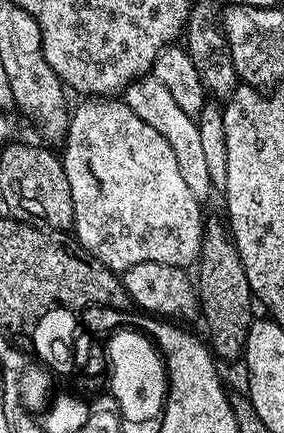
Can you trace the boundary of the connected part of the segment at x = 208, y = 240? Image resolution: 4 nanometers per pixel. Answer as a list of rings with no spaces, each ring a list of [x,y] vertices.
[[[208,215],[203,225],[203,247],[199,249],[197,264],[197,304],[201,309],[201,316],[203,312],[204,318],[207,319],[208,330],[211,331],[210,347],[214,355],[223,361],[235,360],[238,356],[240,359],[244,355],[247,329],[253,323],[253,293],[249,278],[245,278],[245,270],[239,260],[239,251],[235,249],[235,241],[224,221],[220,220]]]

